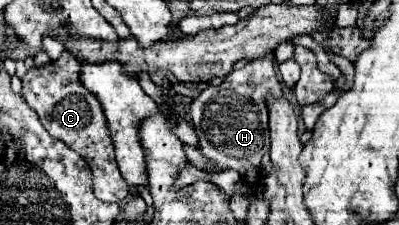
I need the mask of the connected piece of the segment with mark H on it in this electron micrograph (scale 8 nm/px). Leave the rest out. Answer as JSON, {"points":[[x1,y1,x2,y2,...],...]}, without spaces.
{"points":[[273,51,245,63,241,71,231,71,219,87,207,87,191,103,191,121,199,135,201,153,221,169,235,169,247,183,259,181,261,157,269,151,269,129,267,129,267,95,281,95,277,81]]}

